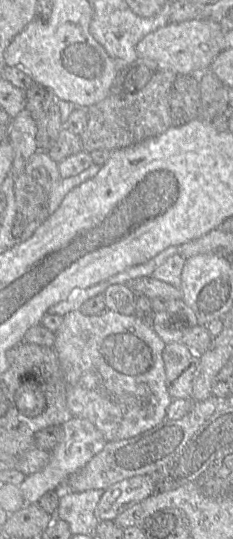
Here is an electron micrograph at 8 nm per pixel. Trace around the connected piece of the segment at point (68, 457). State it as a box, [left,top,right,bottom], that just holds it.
[18,417,107,504]

